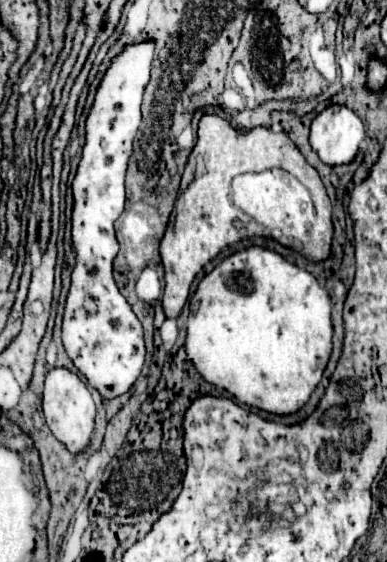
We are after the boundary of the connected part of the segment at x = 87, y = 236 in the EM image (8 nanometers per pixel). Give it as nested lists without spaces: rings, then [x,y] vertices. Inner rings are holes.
[[[154,40],[128,44],[122,48],[120,54],[114,56],[108,70],[104,72],[100,86],[94,96],[94,104],[86,118],[86,144],[82,148],[82,160],[78,164],[74,182],[72,182],[72,194],[74,194],[74,206],[72,206],[72,250],[74,250],[74,268],[72,268],[72,284],[66,300],[64,310],[64,322],[62,322],[62,344],[66,348],[66,354],[72,358],[74,366],[86,376],[88,384],[94,386],[104,398],[116,398],[132,388],[136,382],[146,348],[144,348],[144,336],[142,336],[142,324],[132,312],[126,298],[120,294],[114,276],[112,276],[112,262],[118,254],[118,242],[114,236],[114,220],[124,210],[124,174],[126,164],[132,154],[132,140],[140,124],[140,104],[144,96],[144,88],[150,82],[150,70],[154,60]],[[100,332],[114,332],[112,338],[104,338]]]

